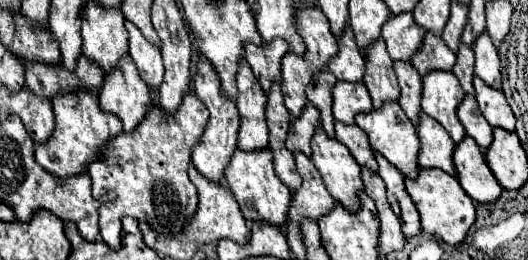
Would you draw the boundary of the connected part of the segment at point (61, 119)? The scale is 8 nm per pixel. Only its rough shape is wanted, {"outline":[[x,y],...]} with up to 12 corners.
{"outline":[[87,92],[55,96],[55,130],[35,160],[85,172],[123,130]]}

